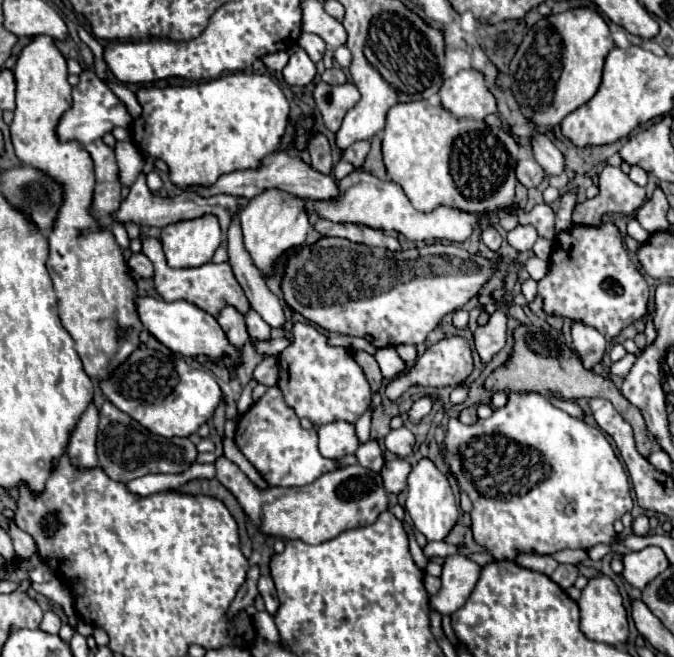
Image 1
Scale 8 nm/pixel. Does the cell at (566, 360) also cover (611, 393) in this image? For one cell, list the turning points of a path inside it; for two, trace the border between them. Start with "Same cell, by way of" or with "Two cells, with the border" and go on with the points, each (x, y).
Same cell, by way of (587, 383)

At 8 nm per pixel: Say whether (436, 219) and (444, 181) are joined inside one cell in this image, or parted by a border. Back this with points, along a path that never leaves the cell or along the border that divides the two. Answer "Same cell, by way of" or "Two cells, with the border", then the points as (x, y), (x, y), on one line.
Two cells, with the border (403, 188), (411, 204), (417, 210), (423, 212), (431, 212), (431, 210), (440, 205), (460, 208), (467, 212), (478, 212)

